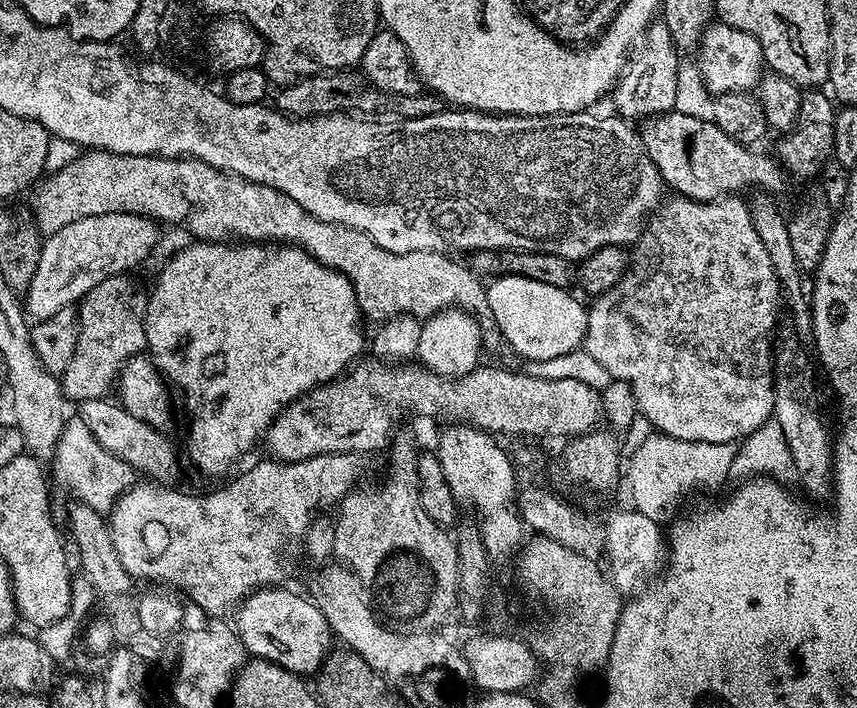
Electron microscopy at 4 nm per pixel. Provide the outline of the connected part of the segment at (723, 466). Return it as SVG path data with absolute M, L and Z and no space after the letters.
M651 434L626 460L626 484L632 495L631 507L660 522L663 516L696 487L720 488L729 479L737 452L736 444L718 442L686 442L663 434Z

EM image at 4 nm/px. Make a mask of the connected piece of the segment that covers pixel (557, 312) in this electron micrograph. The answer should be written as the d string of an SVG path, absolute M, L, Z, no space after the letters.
M506 275L495 277L486 291L503 343L524 356L525 361L561 357L583 345L588 329L588 309L571 296L573 293L569 289L546 286L546 282L534 282L534 278Z

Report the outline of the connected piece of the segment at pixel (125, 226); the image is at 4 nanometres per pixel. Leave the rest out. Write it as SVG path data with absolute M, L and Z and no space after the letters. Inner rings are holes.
M111 212L98 214L90 218L82 218L78 222L70 222L70 226L62 226L53 236L47 237L41 243L38 270L34 270L34 278L30 278L28 291L23 293L22 304L27 315L33 321L48 320L58 310L73 307L84 299L85 294L94 290L98 282L106 282L111 276L122 276L131 273L152 252L156 244L156 228L147 216L136 216L132 212Z

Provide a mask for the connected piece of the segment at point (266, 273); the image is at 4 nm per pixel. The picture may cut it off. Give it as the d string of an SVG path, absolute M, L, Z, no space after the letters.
M188 242L184 249L177 254L173 260L168 260L164 264L164 269L160 272L160 277L156 280L156 289L150 292L148 296L148 311L144 314L144 329L146 330L146 352L152 357L152 363L156 365L160 375L164 377L165 381L170 382L173 389L181 388L184 391L184 404L188 407L188 412L192 415L192 429L188 432L188 444L192 449L189 450L188 456L205 472L208 476L220 476L232 463L235 462L239 456L244 456L256 444L256 439L263 437L267 433L268 428L272 425L272 420L277 416L284 407L290 402L297 400L299 396L304 396L311 388L317 388L320 384L328 384L336 377L344 375L349 367L361 359L362 353L366 348L366 336L364 340L364 328L360 325L362 321L362 313L358 306L358 298L354 294L354 286L348 279L346 279L338 270L328 268L322 262L315 260L309 252L295 246L277 246L275 243L268 242Z

